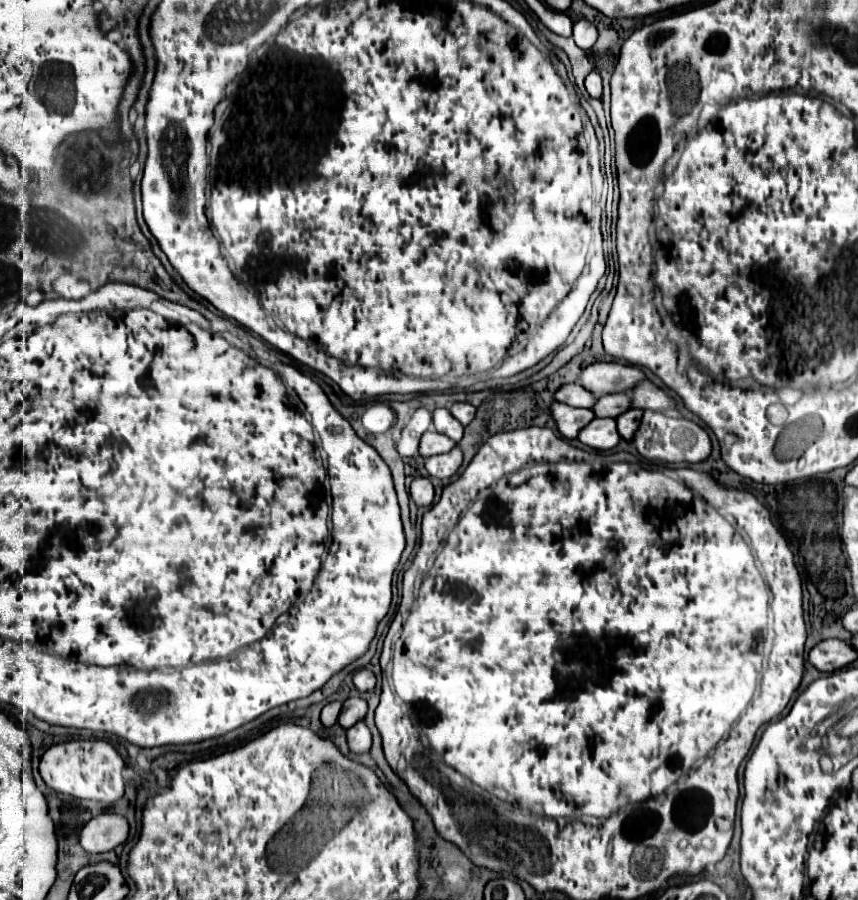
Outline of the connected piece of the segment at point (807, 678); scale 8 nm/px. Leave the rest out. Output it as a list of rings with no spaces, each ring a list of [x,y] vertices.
[[[808,659],[805,660],[805,672],[801,681],[801,684],[797,690],[798,693],[801,693],[804,691],[810,683],[812,683],[814,680],[819,678],[822,673],[818,670],[814,670],[815,668],[809,663]]]

